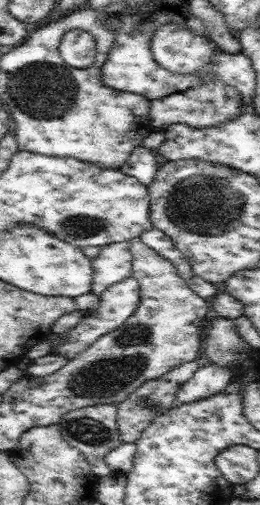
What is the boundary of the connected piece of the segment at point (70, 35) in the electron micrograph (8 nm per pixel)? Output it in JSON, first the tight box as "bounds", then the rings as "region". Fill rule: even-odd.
{"bounds":[58,29,96,69],"region":[[[72,29],[65,32],[58,49],[63,61],[74,68],[85,69],[95,63],[96,40],[88,31]]]}

